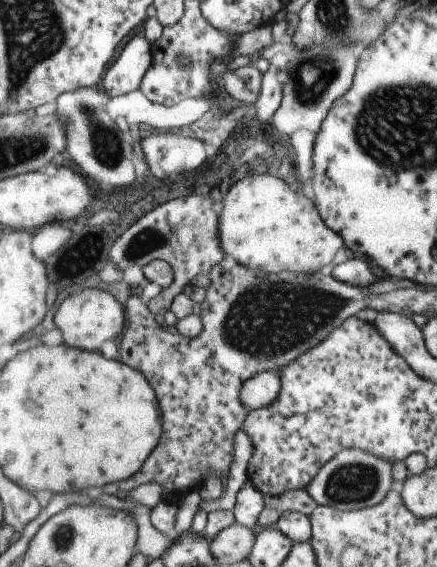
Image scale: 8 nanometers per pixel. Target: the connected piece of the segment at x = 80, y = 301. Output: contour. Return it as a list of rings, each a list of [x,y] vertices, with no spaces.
[[[85,288],[77,295],[70,295],[63,300],[54,321],[63,333],[65,344],[90,352],[99,352],[105,342],[124,333],[127,323],[126,307],[108,292],[98,288]]]

